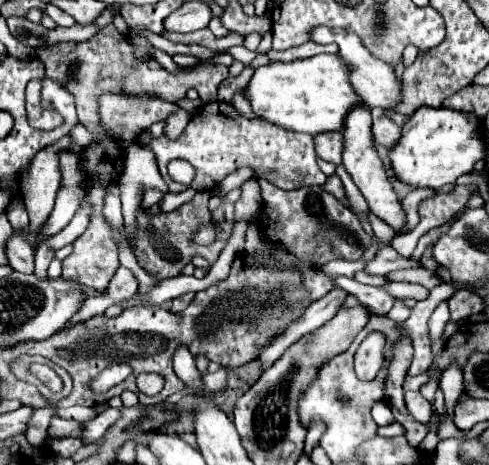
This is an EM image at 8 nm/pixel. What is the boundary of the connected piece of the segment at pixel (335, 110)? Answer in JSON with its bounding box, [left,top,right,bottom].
[246,54,364,134]

